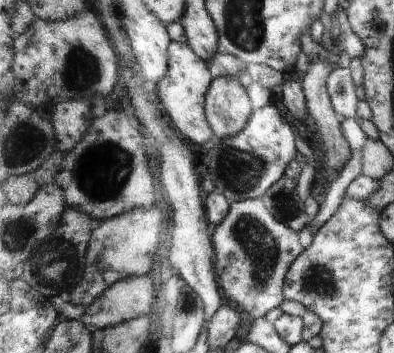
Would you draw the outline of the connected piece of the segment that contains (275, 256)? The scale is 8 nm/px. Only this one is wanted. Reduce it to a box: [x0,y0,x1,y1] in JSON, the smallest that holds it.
[213,199,307,319]

